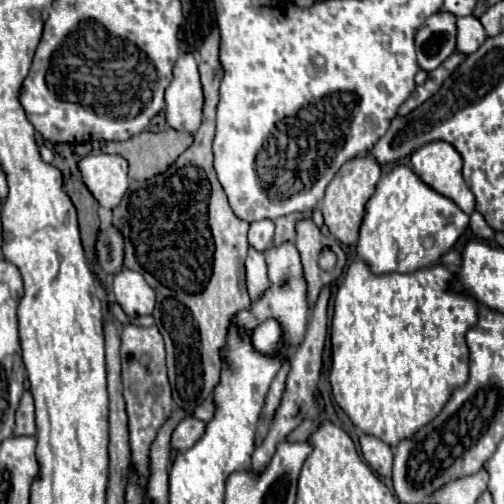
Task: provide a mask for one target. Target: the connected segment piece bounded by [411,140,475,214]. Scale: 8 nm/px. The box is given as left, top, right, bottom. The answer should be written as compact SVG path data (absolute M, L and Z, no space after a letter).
M443 140L429 142L411 154L413 170L439 194L451 198L465 214L475 210L475 196L463 180L461 154Z

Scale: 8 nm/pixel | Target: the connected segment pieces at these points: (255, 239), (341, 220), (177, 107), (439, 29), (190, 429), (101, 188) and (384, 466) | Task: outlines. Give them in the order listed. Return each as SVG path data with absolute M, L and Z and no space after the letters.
M267 220L267 222L253 222L251 228L249 228L249 244L257 250L257 252L265 252L271 242L273 242L273 222Z
M359 156L359 158L345 162L339 168L339 172L335 174L335 178L329 182L325 196L319 202L319 210L323 212L325 226L341 244L345 244L345 246L357 244L361 222L365 216L365 206L371 200L371 196L375 194L375 186L379 182L379 178L381 178L379 164L371 156Z
M181 54L173 68L173 80L165 90L165 118L173 130L195 132L201 126L203 92L197 62L191 54Z
M433 14L415 34L417 64L421 70L431 72L455 50L455 16Z
M185 416L171 434L171 446L181 452L189 450L205 434L205 428L207 426L203 420L197 420L193 416Z
M89 154L79 162L83 182L103 208L119 206L129 188L129 164L121 156Z
M361 434L359 444L361 444L361 452L363 452L363 458L367 460L367 464L379 476L391 476L391 462L393 462L391 446L371 434Z

